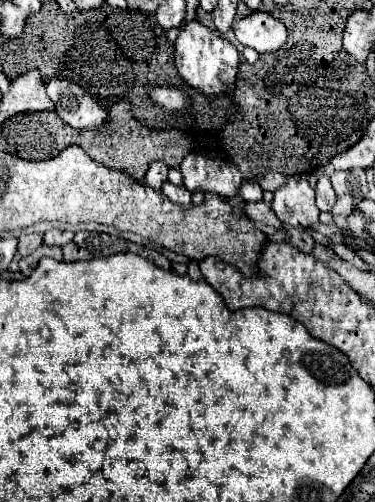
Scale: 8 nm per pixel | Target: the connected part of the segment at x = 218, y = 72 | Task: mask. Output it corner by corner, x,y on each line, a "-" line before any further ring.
187,22
179,28
179,36
175,40
175,68
179,76
199,90
203,90
205,96
215,98
221,92
227,92
235,84
239,66
239,52
237,48
221,38
215,30
199,24
199,22

